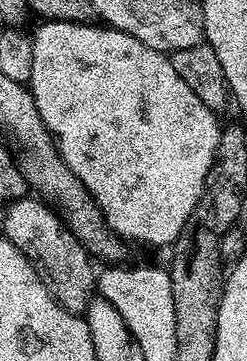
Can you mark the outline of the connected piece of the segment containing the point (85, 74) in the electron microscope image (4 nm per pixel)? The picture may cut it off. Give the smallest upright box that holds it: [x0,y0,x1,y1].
[29,20,221,248]

